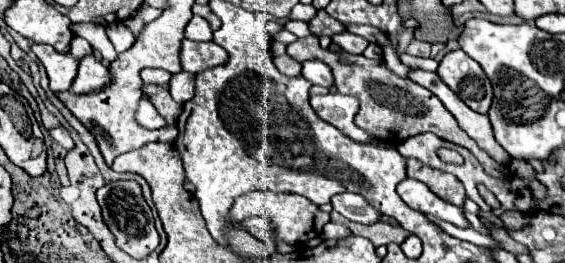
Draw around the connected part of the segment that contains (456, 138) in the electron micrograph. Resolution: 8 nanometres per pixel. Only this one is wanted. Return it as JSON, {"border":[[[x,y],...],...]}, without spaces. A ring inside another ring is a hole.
{"border":[[[308,36],[302,40],[298,38],[296,42],[286,46],[286,54],[298,62],[322,60],[324,64],[328,64],[332,70],[338,92],[352,94],[352,96],[360,98],[360,112],[356,116],[356,124],[360,128],[364,128],[366,132],[378,136],[380,140],[398,146],[404,140],[408,140],[410,136],[432,132],[442,140],[448,140],[452,144],[468,148],[480,160],[480,164],[484,166],[484,170],[490,176],[502,176],[506,172],[506,168],[502,164],[492,160],[482,148],[478,148],[478,144],[462,128],[458,128],[458,122],[454,120],[454,116],[444,108],[444,104],[430,90],[418,86],[416,82],[412,82],[408,78],[394,76],[394,72],[390,72],[386,68],[384,60],[368,60],[364,56],[354,56],[354,54],[342,52],[342,50],[332,52],[330,48],[324,50],[324,48],[320,48],[316,36]]]}

